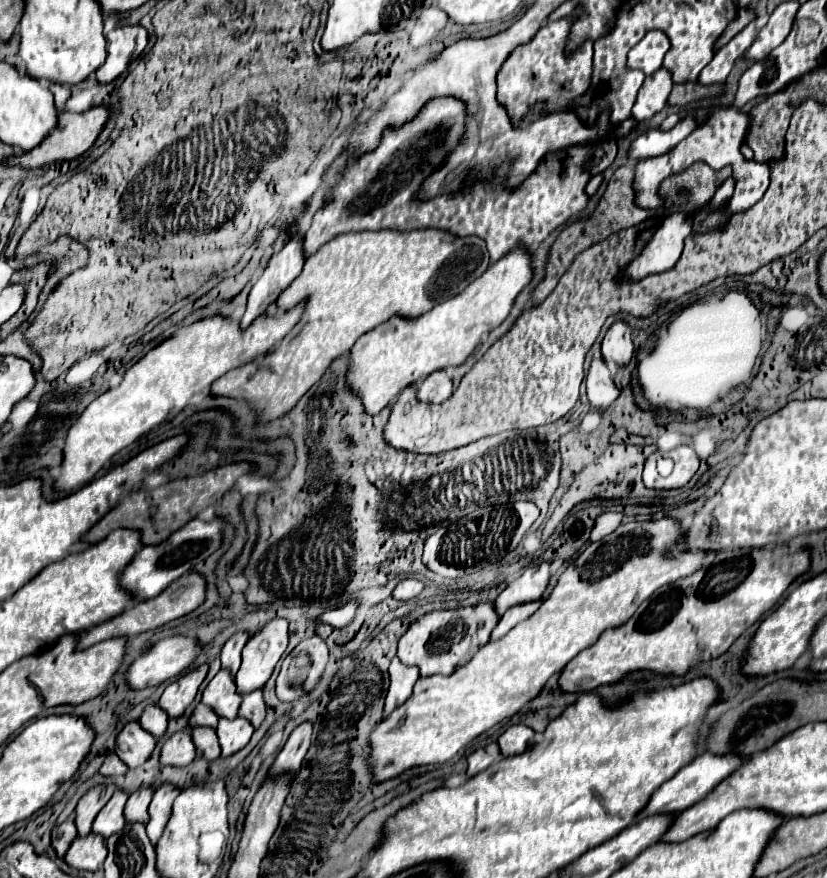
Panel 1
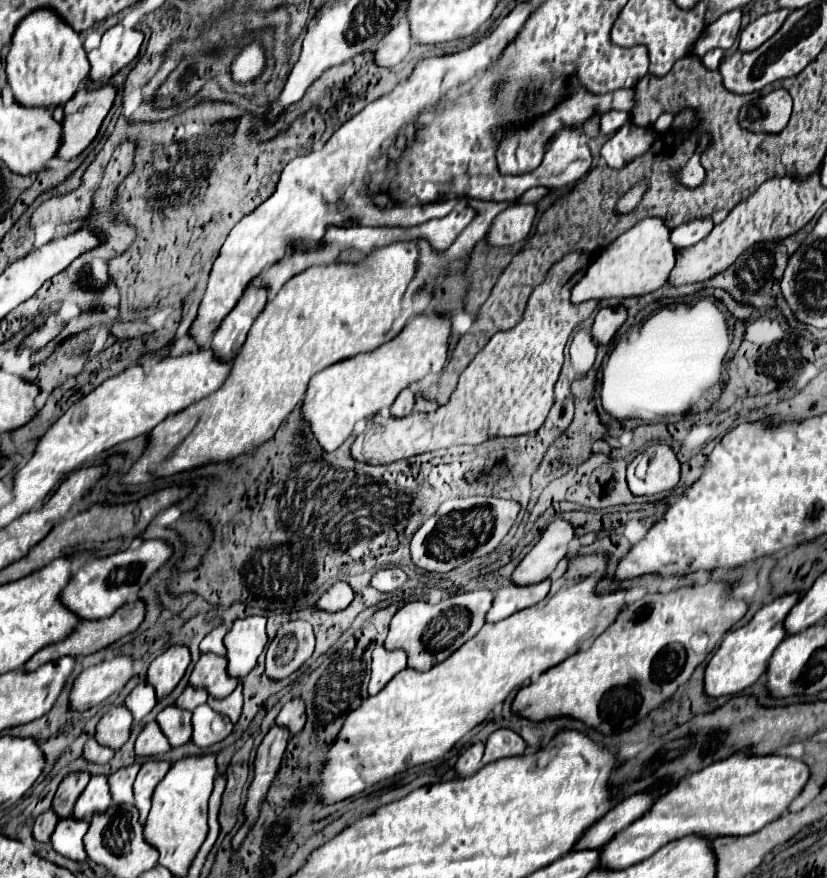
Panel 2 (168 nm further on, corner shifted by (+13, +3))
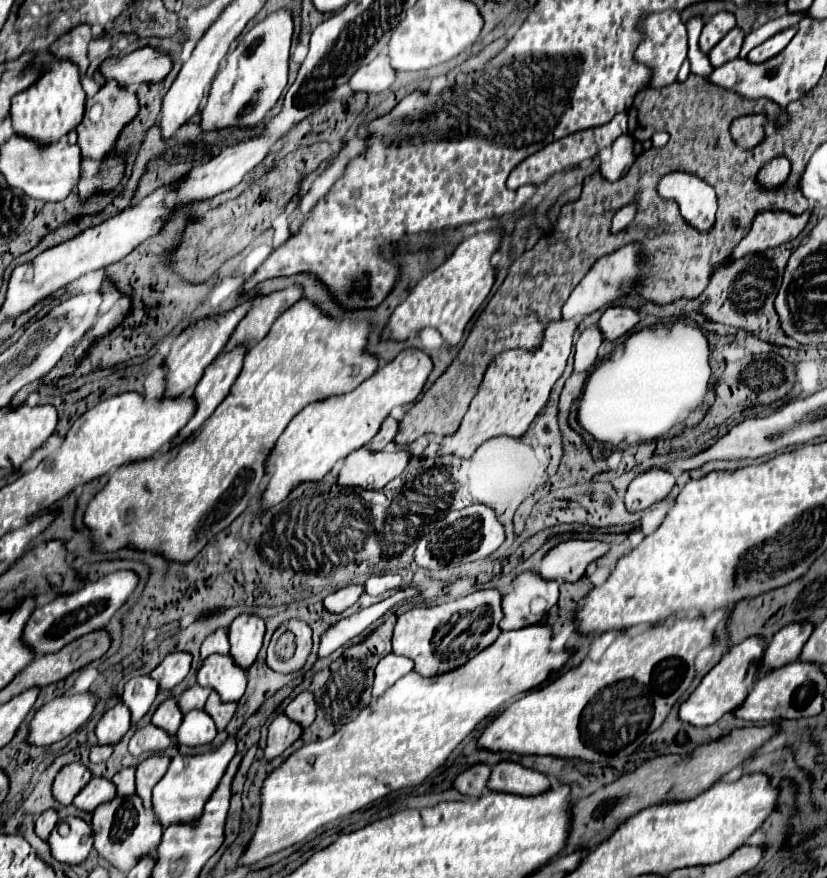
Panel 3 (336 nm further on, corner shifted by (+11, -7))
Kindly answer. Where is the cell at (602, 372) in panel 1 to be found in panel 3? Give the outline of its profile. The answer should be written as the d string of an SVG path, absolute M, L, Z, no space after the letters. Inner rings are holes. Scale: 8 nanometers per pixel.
M589 326L581 332L575 344L575 372L585 372L597 360L597 348L603 342L603 334L599 326Z

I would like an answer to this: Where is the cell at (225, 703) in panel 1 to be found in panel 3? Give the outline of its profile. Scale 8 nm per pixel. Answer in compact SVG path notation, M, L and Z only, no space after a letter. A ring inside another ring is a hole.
M211 654L203 660L197 682L201 686L211 686L219 692L223 702L237 702L247 686L247 674L243 668L235 666L235 660L221 654Z

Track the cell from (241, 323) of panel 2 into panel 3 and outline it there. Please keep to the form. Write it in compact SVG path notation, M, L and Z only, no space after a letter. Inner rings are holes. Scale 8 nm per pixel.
M237 346L231 352L219 354L219 358L205 370L203 378L193 390L195 400L199 402L195 410L195 418L191 418L191 422L187 422L187 426L177 434L177 440L171 442L171 448L181 444L195 430L199 430L201 424L213 414L213 410L223 402L223 398L229 394L231 384L235 382L235 378L243 368L245 354L247 354L247 346Z

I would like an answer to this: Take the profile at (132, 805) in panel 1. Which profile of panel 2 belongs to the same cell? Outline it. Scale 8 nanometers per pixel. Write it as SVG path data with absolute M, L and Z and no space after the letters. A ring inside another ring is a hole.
M139 764L121 768L109 776L109 788L111 788L113 804L135 804L133 782L135 782L137 772L139 772Z

